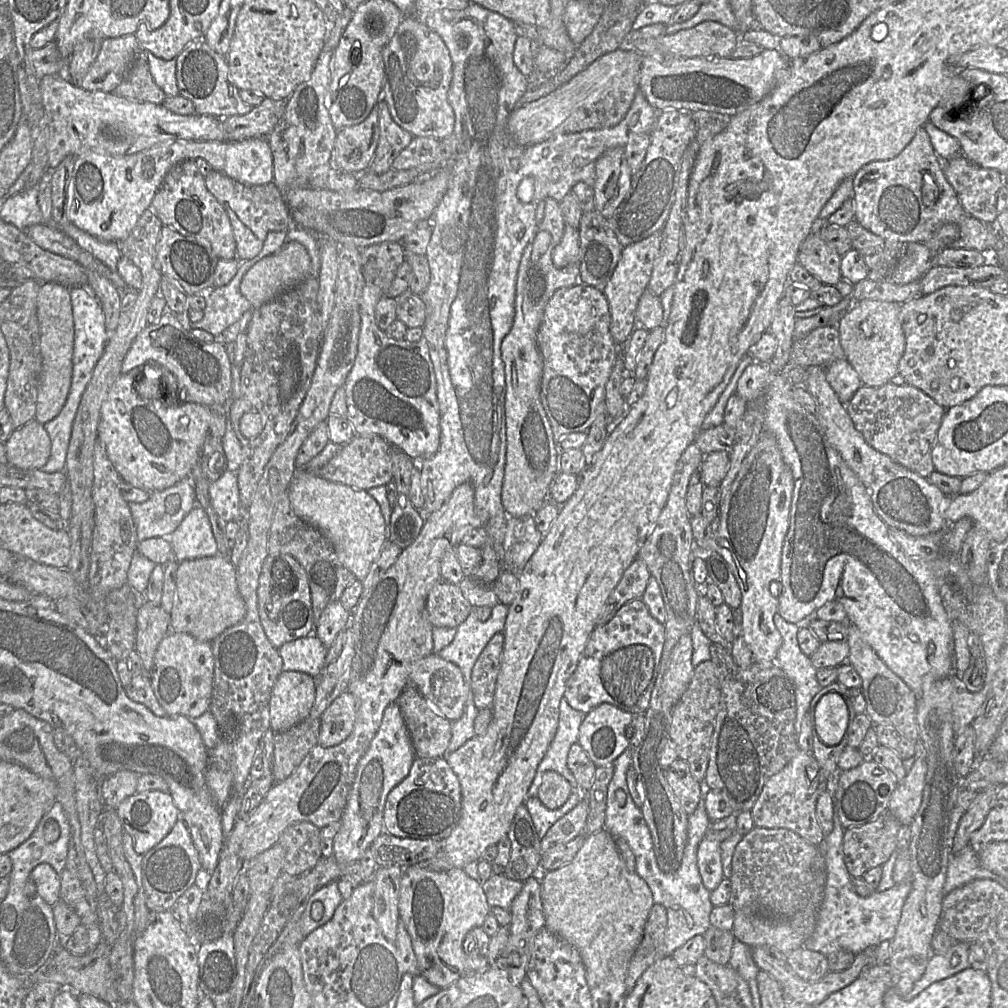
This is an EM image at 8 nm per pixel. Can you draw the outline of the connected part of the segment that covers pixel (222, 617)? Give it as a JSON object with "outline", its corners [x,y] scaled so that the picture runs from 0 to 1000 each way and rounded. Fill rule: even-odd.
{"outline":[[[216,550],[179,558],[175,569],[175,590],[169,607],[169,625],[210,637],[225,623],[237,619],[244,610],[244,601],[235,582],[234,564],[227,551]]]}

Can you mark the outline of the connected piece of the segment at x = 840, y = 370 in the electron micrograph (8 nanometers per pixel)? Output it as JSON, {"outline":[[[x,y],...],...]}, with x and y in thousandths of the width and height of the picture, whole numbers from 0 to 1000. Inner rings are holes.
{"outline":[[[829,357],[818,364],[819,376],[833,398],[840,401],[855,383],[851,370],[839,357]]]}

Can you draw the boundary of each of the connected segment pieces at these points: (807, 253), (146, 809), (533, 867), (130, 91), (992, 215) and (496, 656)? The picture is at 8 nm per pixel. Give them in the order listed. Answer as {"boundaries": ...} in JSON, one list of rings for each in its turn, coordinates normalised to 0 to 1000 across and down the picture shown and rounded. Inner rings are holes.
{"boundaries":[[[[809,227],[794,245],[792,261],[815,282],[829,283],[835,276],[834,256],[813,234],[813,227]]],[[[150,784],[135,787],[120,796],[115,803],[123,823],[132,831],[133,842],[144,848],[157,838],[179,812],[179,806],[168,785]]],[[[521,797],[513,802],[503,829],[507,835],[507,848],[500,868],[517,875],[529,868],[535,868],[537,832]]],[[[143,52],[135,58],[113,92],[132,100],[153,103],[162,103],[166,96],[154,82]]],[[[955,153],[935,160],[935,170],[957,210],[984,222],[989,213],[989,191],[995,185],[995,174],[989,169],[970,165]]],[[[494,627],[485,635],[470,659],[467,687],[474,704],[488,703],[499,641],[500,629]]]]}

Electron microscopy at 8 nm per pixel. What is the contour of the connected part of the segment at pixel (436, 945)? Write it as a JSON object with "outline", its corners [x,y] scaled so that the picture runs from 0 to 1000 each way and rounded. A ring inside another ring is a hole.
{"outline":[[[418,858],[401,861],[395,894],[396,912],[408,931],[417,967],[437,981],[459,969],[460,932],[467,922],[479,919],[486,901],[478,876],[465,870],[459,861],[443,864],[431,864]]]}

